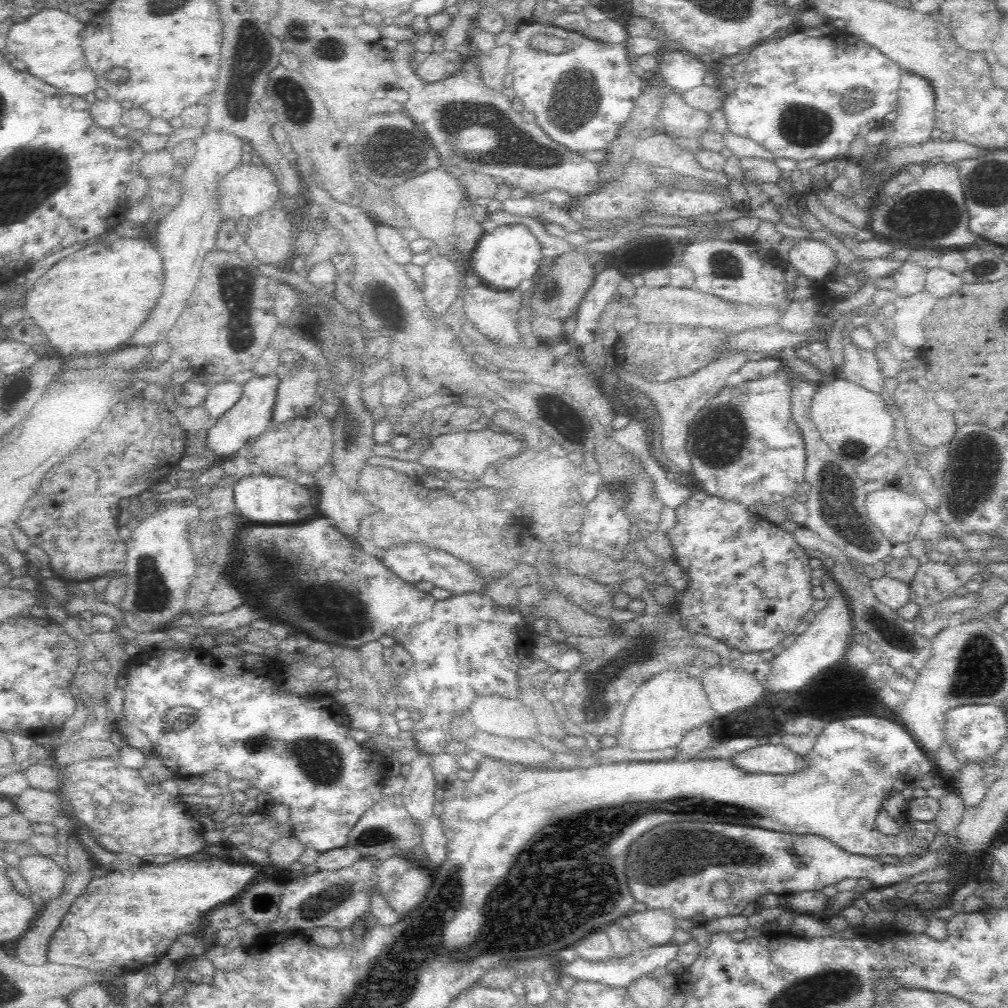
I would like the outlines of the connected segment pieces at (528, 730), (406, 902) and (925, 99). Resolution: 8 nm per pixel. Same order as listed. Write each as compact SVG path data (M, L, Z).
M496 694L480 696L470 706L470 720L478 730L496 736L530 738L536 734L534 717L518 698L510 700Z
M414 865L396 880L392 890L387 893L388 903L402 918L424 902L431 882L430 873Z
M905 72L899 84L897 119L893 123L887 124L887 139L880 147L891 149L898 145L919 145L930 140L935 123L935 106L934 85L926 82L926 77L920 74Z

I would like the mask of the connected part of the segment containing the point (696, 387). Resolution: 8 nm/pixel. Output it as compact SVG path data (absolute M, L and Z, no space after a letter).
M732 351L720 356L717 362L710 363L706 368L698 370L692 376L680 378L680 380L672 382L662 382L662 384L650 384L649 382L644 382L638 376L621 376L624 383L629 384L635 389L639 389L653 400L653 404L656 406L661 417L664 454L676 466L679 474L688 477L691 471L691 459L687 452L687 435L694 416L704 408L706 402L712 396L716 396L720 390L737 379L740 369L748 361L750 361L748 353L744 351Z

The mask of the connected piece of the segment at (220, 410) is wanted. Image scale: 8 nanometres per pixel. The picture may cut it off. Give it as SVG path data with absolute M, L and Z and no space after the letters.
M242 378L240 382L218 382L209 389L202 408L210 415L212 422L225 416L243 396Z

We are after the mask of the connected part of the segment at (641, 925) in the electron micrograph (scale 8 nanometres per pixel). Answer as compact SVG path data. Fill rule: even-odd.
M661 909L636 912L626 922L629 930L637 932L652 947L670 944L673 933L680 926L668 911Z

